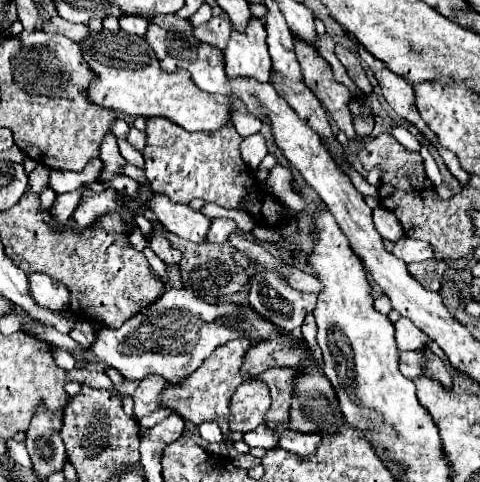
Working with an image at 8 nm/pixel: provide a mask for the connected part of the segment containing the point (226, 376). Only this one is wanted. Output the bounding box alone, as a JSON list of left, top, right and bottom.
[160,340,250,424]

